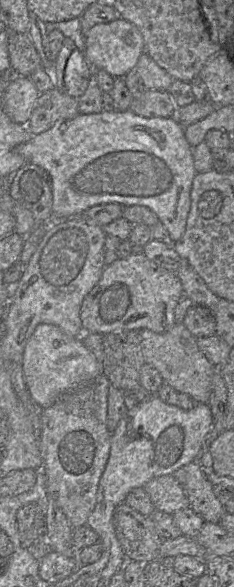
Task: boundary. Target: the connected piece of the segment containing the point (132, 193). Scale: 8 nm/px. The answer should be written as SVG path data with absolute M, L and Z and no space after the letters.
M129 109L77 114L58 121L50 129L34 135L16 147L16 152L27 163L44 169L51 178L52 220L57 221L83 214L96 205L116 203L126 206L144 206L151 209L168 231L172 241L178 241L185 232L190 211L190 192L195 175L193 148L184 135L184 126L176 117L143 117Z

